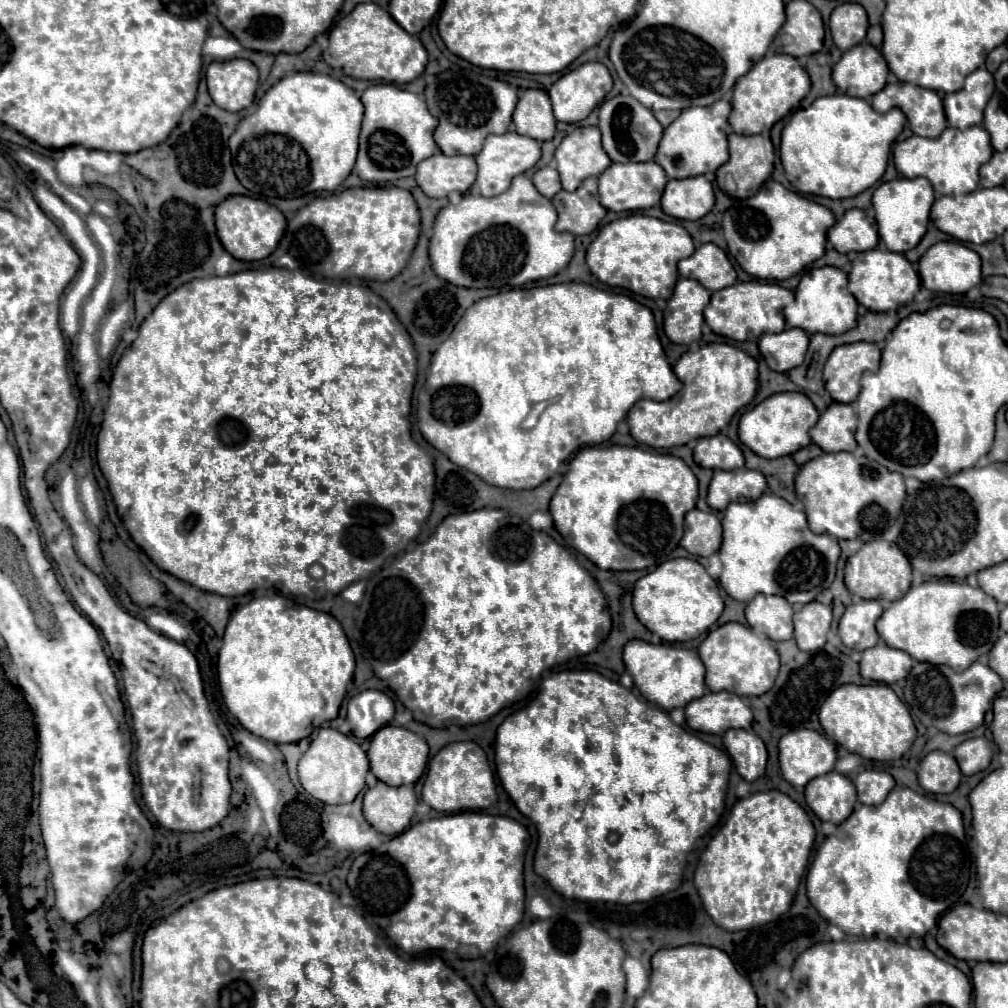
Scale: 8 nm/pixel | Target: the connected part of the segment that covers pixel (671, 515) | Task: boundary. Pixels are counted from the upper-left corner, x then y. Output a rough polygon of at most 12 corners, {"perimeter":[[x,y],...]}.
{"perimeter":[[586,446],[550,502],[598,568],[668,560],[696,506],[682,458]]}

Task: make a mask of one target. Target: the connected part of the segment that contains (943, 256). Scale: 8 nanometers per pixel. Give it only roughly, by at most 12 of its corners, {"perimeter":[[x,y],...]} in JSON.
{"perimeter":[[938,242],[920,258],[922,286],[964,294],[982,282],[980,256]]}

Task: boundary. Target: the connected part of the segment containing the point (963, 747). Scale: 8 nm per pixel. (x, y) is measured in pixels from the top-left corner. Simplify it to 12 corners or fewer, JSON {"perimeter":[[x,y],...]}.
{"perimeter":[[984,736],[956,746],[962,774],[990,766],[992,744]]}

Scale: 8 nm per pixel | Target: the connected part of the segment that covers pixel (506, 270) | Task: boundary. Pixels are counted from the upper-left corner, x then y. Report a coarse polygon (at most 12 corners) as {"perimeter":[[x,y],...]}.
{"perimeter":[[524,174],[498,196],[464,194],[430,238],[454,286],[550,278],[574,254]]}

